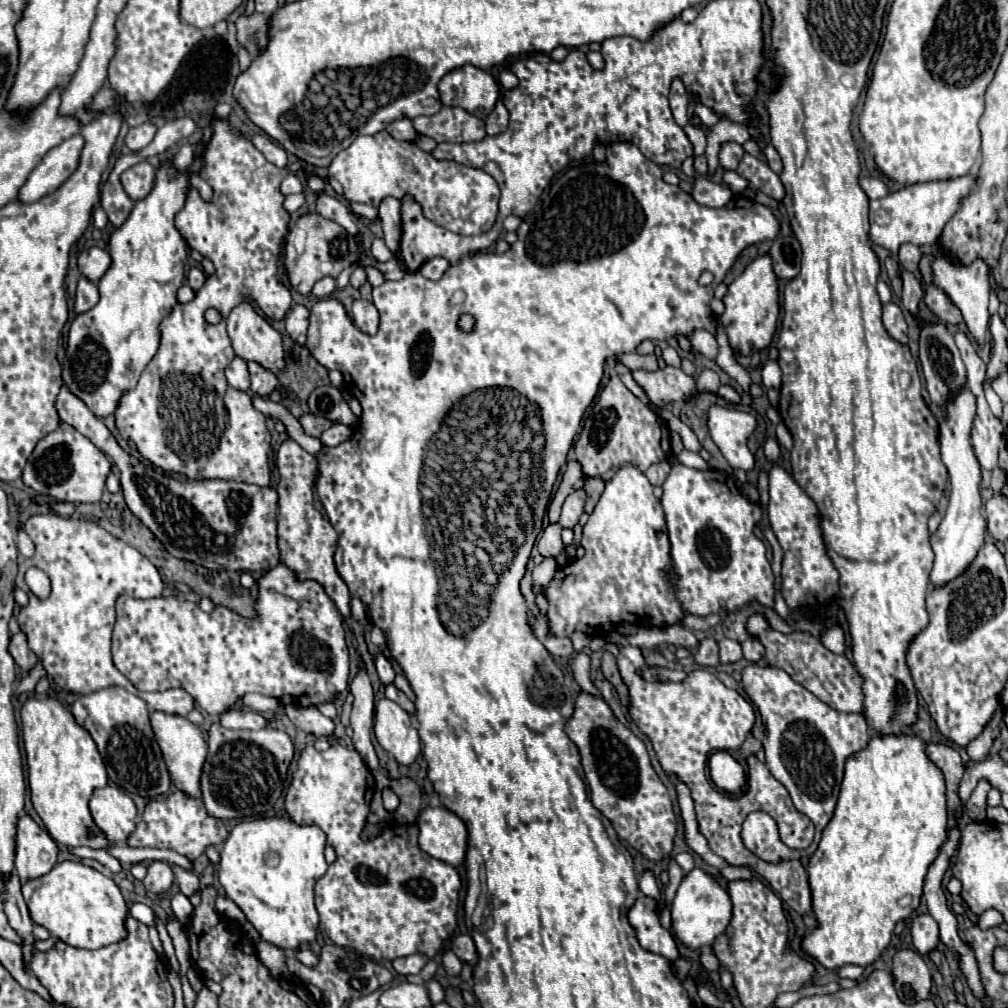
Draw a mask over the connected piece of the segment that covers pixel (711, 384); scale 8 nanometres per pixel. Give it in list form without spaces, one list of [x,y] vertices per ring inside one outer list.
[[[703,369],[701,375],[697,377],[697,391],[709,391],[709,393],[717,393],[721,381],[719,375],[711,369]]]

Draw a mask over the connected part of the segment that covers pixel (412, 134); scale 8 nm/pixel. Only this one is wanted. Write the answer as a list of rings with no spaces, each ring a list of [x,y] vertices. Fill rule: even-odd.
[[[399,119],[399,121],[393,121],[389,127],[387,127],[387,133],[399,141],[415,141],[417,139],[417,131],[413,129],[411,125],[411,119]]]

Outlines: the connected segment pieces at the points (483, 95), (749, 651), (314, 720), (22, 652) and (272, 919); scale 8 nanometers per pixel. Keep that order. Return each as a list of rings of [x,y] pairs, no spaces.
[[[475,65],[453,69],[439,81],[443,105],[463,107],[479,119],[485,119],[499,99],[499,83],[495,77]]]
[[[749,637],[745,643],[743,643],[743,657],[751,663],[757,663],[765,653],[765,647],[763,643],[757,639],[757,637]]]
[[[285,707],[287,717],[293,721],[293,725],[305,733],[311,733],[315,737],[327,737],[333,733],[333,721],[319,713],[317,707]]]
[[[17,633],[17,635],[13,635],[13,637],[11,637],[9,651],[11,651],[11,655],[13,655],[15,663],[17,663],[21,669],[29,671],[29,669],[33,669],[33,667],[35,667],[35,663],[37,663],[37,655],[29,649],[25,633]]]
[[[263,817],[237,823],[221,849],[219,883],[225,895],[235,901],[245,913],[247,921],[259,931],[259,935],[283,949],[297,949],[315,939],[319,927],[319,915],[313,903],[313,885],[327,873],[325,851],[327,835],[317,825],[297,825],[291,817]]]

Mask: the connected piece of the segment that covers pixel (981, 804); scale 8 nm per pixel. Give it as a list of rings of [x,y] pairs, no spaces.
[[[981,781],[981,783],[975,787],[975,791],[971,793],[969,801],[965,803],[965,813],[967,813],[973,821],[985,821],[985,819],[987,819],[985,811],[987,811],[987,793],[989,793],[989,789],[991,789],[991,785],[989,785],[987,781]]]

